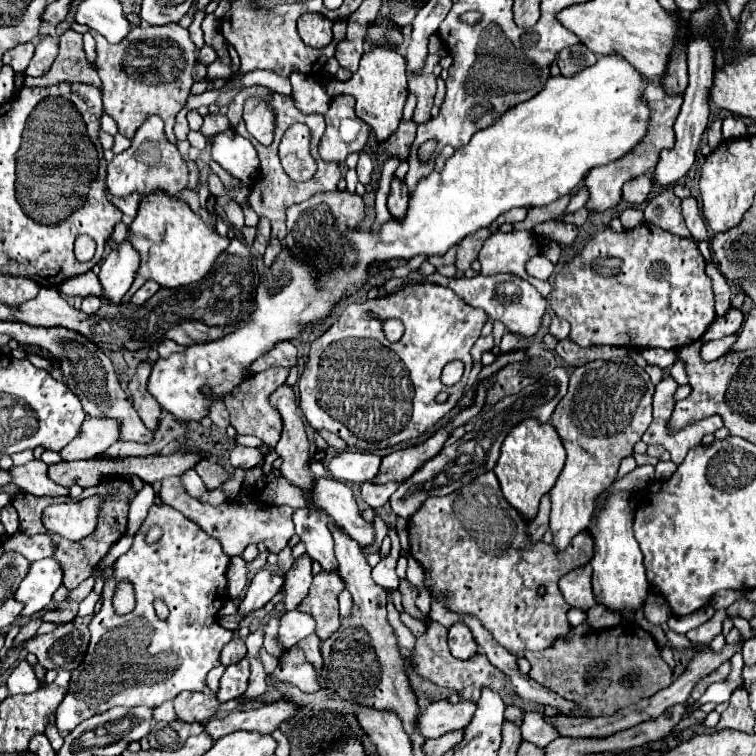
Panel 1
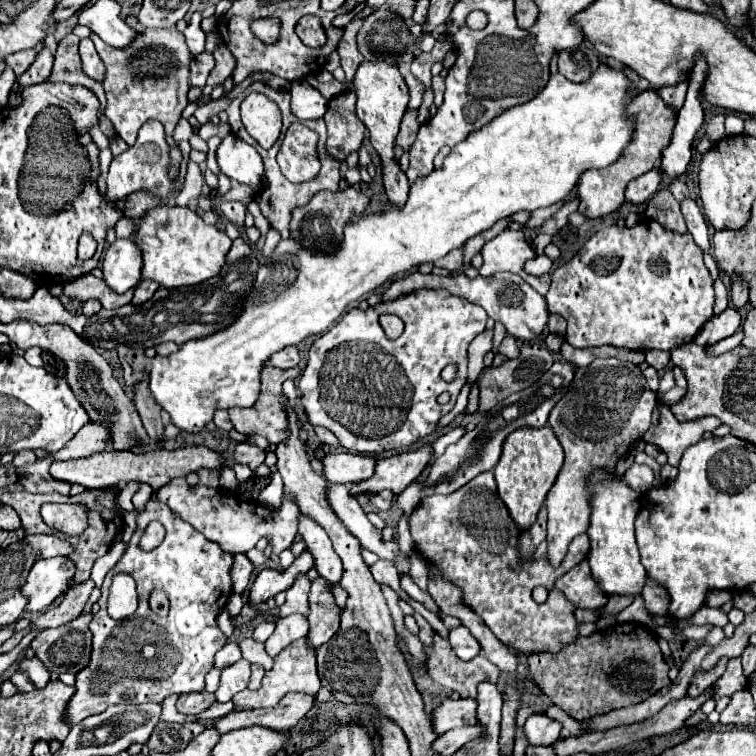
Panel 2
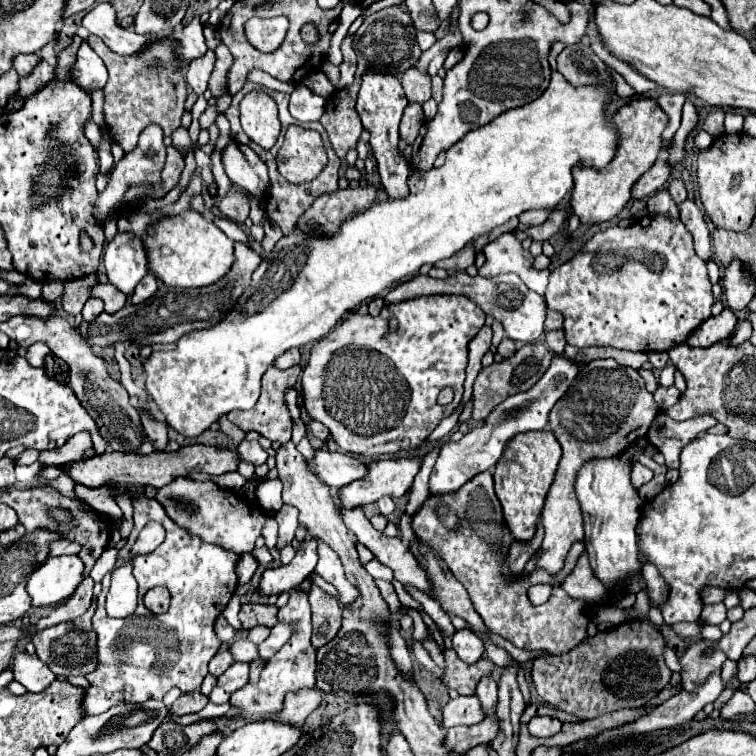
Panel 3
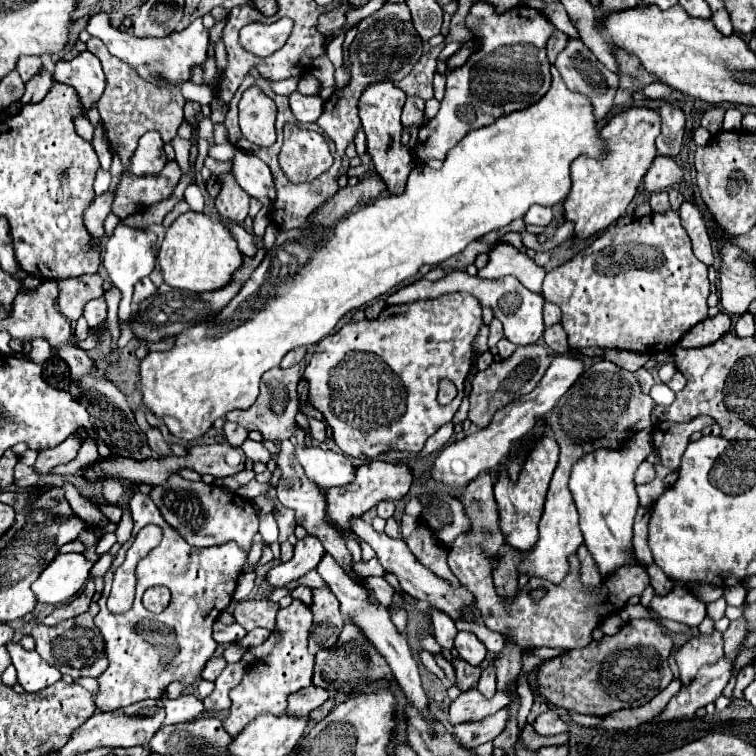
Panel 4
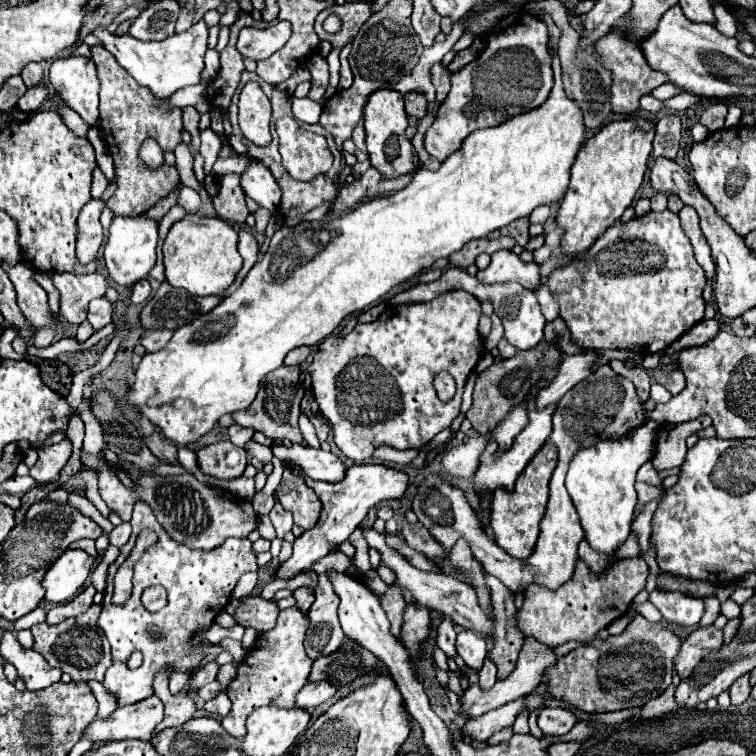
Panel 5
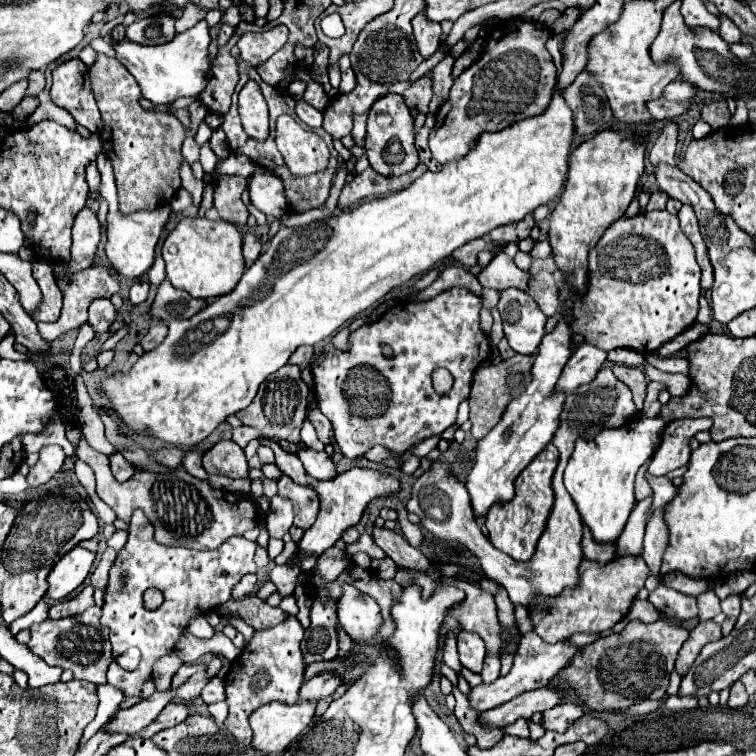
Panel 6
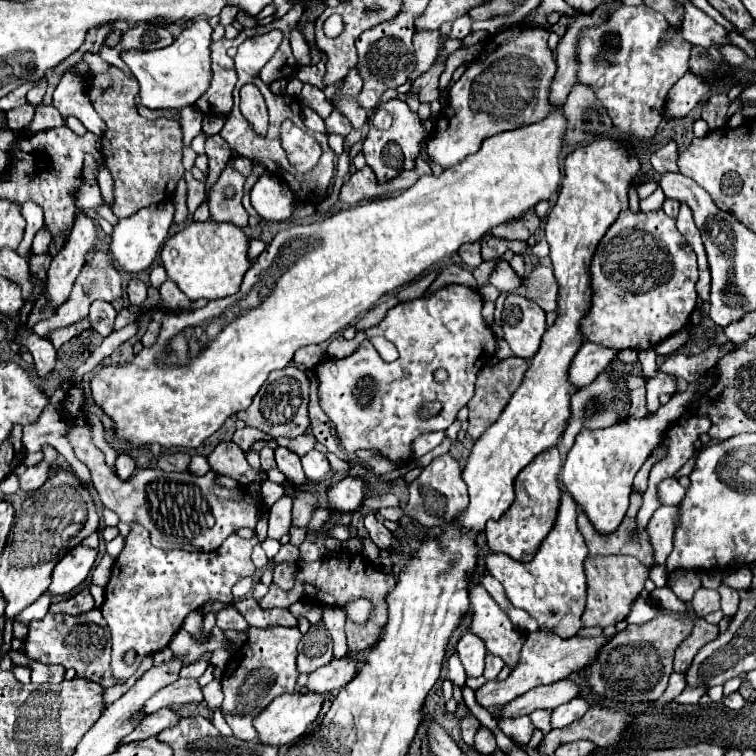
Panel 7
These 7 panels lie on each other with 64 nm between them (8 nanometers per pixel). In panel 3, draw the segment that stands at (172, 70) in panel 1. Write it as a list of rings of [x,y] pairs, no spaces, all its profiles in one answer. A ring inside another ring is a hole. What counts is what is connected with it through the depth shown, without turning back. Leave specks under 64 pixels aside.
[[[90,36],[86,42],[104,60],[110,74],[104,86],[104,120],[112,140],[120,144],[124,152],[130,152],[136,148],[140,132],[150,124],[158,124],[164,136],[170,136],[180,126],[188,96],[184,74],[170,68],[170,52],[166,52],[166,48],[146,48],[142,56],[126,58],[110,52],[110,48],[96,36]]]

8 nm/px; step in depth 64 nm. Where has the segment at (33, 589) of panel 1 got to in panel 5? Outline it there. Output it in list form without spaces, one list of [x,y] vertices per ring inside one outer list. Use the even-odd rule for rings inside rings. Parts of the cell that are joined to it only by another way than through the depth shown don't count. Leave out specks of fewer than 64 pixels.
[[[66,550],[42,580],[42,586],[46,588],[44,598],[54,604],[72,600],[86,582],[92,564],[94,558],[84,550]]]

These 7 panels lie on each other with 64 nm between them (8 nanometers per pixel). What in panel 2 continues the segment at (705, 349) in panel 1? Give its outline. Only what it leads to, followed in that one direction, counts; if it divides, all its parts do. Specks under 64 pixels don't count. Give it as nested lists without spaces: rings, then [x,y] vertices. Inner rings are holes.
[[[738,330],[738,332],[734,332],[732,336],[728,336],[728,338],[720,340],[720,342],[714,346],[714,352],[716,352],[716,354],[722,354],[722,352],[726,352],[726,350],[732,350],[732,348],[740,346],[742,338],[744,338],[744,332],[742,332],[742,330]]]

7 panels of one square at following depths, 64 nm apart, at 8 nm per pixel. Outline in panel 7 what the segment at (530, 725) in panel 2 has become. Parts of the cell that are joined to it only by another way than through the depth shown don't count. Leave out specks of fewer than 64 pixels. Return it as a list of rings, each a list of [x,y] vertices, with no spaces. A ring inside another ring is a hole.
[[[574,698],[574,700],[554,708],[554,712],[552,712],[552,728],[564,728],[564,726],[580,720],[586,714],[588,708],[590,708],[590,704],[588,704],[586,698]]]

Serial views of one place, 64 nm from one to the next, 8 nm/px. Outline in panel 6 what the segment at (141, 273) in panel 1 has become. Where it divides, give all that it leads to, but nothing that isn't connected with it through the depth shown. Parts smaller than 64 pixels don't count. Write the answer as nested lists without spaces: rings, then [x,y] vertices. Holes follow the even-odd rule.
[[[184,218],[162,244],[166,276],[174,288],[186,290],[192,298],[218,298],[232,292],[246,270],[242,256],[244,234],[230,222],[208,218]]]

